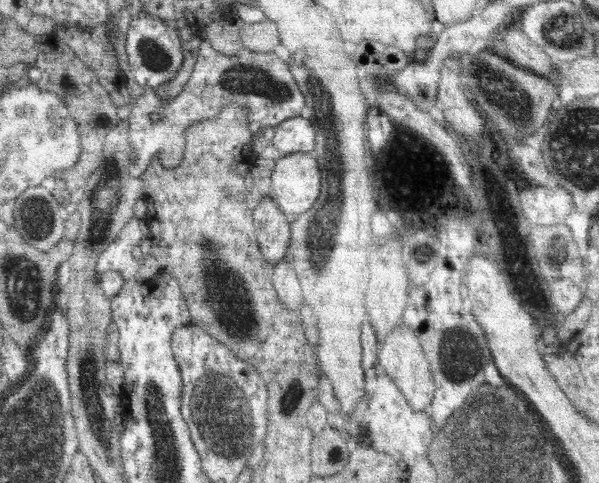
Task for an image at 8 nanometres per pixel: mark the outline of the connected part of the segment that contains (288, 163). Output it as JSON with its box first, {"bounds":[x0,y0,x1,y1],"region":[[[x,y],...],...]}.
{"bounds":[271,153,321,214],"region":[[[311,153],[275,155],[271,176],[274,200],[284,214],[300,214],[318,200],[321,170]]]}

